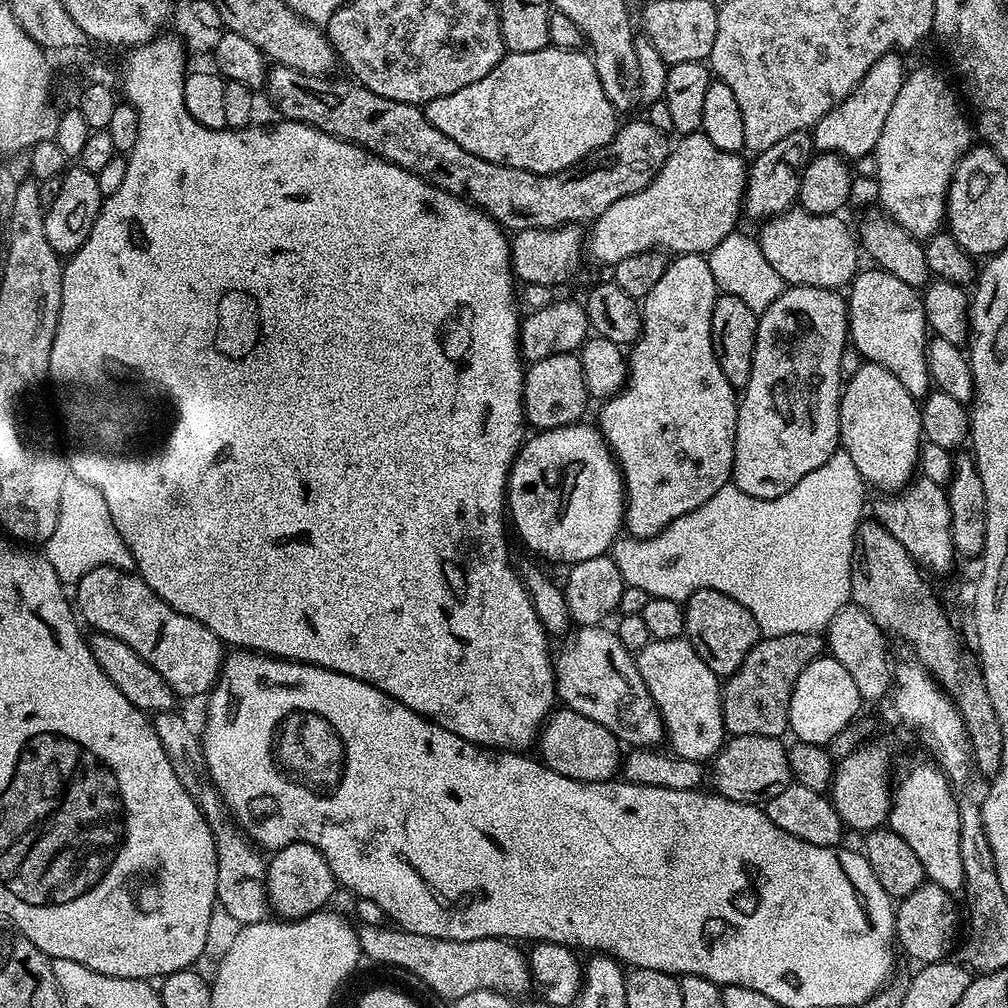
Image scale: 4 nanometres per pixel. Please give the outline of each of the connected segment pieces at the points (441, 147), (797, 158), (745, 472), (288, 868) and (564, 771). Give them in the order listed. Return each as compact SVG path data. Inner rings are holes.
M277 64L269 67L266 73L266 93L268 92L273 106L281 112L279 115L283 119L297 120L321 128L326 134L340 140L350 140L360 148L365 148L367 152L410 170L429 184L461 197L468 203L475 204L477 208L483 208L501 228L513 233L531 228L584 226L586 222L588 224L597 220L614 202L642 190L650 183L666 162L670 151L669 137L659 132L653 124L649 124L647 119L640 118L630 121L629 124L621 123L616 129L615 138L606 147L596 149L583 166L570 168L567 172L538 174L505 164L486 162L486 158L478 158L478 154L462 150L462 146L458 146L454 138L446 138L446 134L442 134L438 126L430 123L417 105L399 104L390 98L382 98L352 78L332 79L328 76L307 76L298 70Z
M795 131L785 138L780 138L778 142L770 146L769 150L757 153L748 166L747 186L744 192L743 213L756 219L756 222L771 219L780 212L787 211L793 207L800 192L800 175L812 158L815 148L813 146L812 135L809 131Z
M805 284L785 287L784 292L772 305L758 316L760 325L756 331L756 345L752 355L752 369L748 384L742 389L742 399L736 410L736 441L734 442L734 462L732 463L731 483L742 489L746 494L763 500L773 500L786 490L793 488L810 470L818 470L841 447L840 442L840 393L842 377L840 363L842 350L849 343L848 334L848 302L843 291L834 288L815 288Z
M291 844L275 849L273 860L266 864L266 891L273 913L281 916L281 921L302 920L321 911L324 904L335 892L338 885L326 858L319 850L309 844Z
M563 706L544 721L538 737L539 748L539 759L547 768L583 784L607 784L622 768L622 748L617 737L606 726L598 726L598 722Z

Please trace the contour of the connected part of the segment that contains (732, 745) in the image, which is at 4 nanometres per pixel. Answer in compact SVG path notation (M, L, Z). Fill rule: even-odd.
M758 734L732 736L711 761L710 784L712 780L713 786L716 787L713 789L719 795L739 804L759 805L774 798L774 794L782 794L782 790L786 790L786 786L793 783L784 742L775 736Z

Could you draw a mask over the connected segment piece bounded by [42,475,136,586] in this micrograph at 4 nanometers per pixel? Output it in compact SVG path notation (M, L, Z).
M69 475L66 486L62 486L58 526L42 546L42 554L48 559L50 566L54 566L58 578L68 586L75 585L95 568L120 568L123 572L130 572L136 567L132 551L128 549L126 542L122 542L122 534L118 534L110 518L110 506L106 506L106 498L102 498L102 494L94 486L82 482L74 475Z

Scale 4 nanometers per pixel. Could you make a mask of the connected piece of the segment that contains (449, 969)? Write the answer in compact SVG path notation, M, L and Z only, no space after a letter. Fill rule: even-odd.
M363 923L359 925L361 953L367 959L369 956L376 964L393 964L396 968L405 968L410 975L417 976L434 995L448 1002L455 1002L474 990L490 990L517 998L534 988L528 957L516 949L519 947L513 941L498 938L447 940L406 932L399 926L384 927Z

